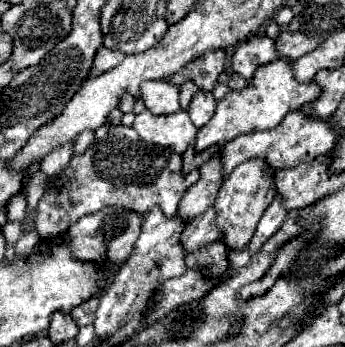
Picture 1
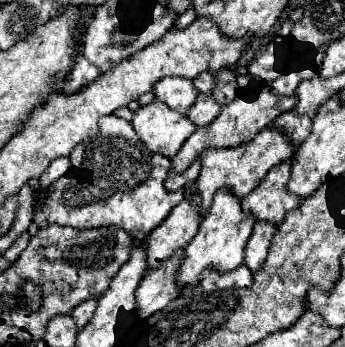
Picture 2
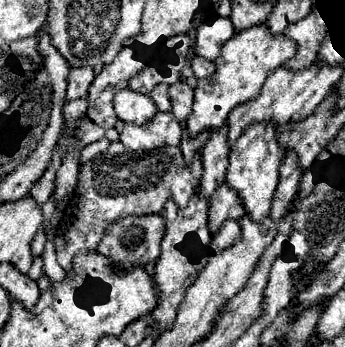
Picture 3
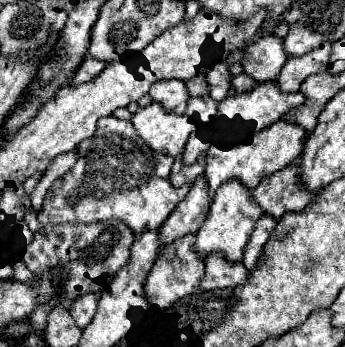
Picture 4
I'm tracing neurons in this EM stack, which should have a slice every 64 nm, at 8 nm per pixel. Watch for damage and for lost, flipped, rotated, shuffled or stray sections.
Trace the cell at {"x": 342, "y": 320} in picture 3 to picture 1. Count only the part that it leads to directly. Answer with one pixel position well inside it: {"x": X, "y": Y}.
{"x": 329, "y": 329}

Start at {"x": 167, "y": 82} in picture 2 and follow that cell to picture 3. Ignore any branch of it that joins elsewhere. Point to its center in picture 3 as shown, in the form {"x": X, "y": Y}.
{"x": 132, "y": 107}

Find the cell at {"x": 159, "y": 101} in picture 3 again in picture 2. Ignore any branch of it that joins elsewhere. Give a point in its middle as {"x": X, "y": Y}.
{"x": 205, "y": 83}

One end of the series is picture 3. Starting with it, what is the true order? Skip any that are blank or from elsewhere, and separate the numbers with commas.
3, 1, 4, 2

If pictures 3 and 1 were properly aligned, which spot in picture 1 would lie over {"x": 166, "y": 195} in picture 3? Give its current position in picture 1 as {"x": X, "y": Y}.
{"x": 160, "y": 192}

